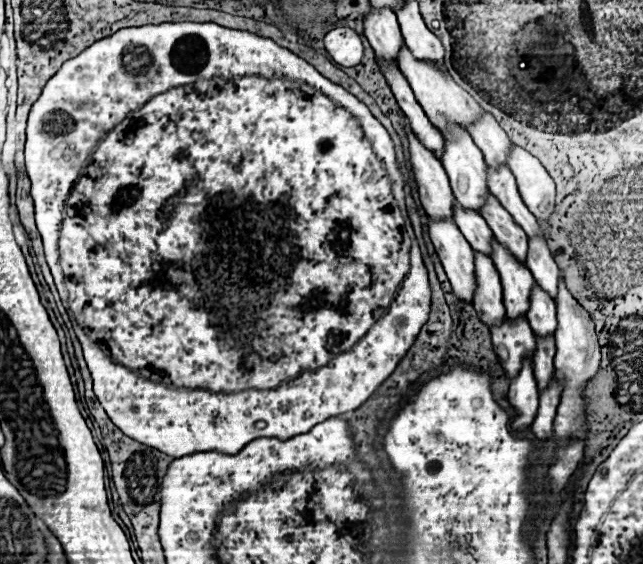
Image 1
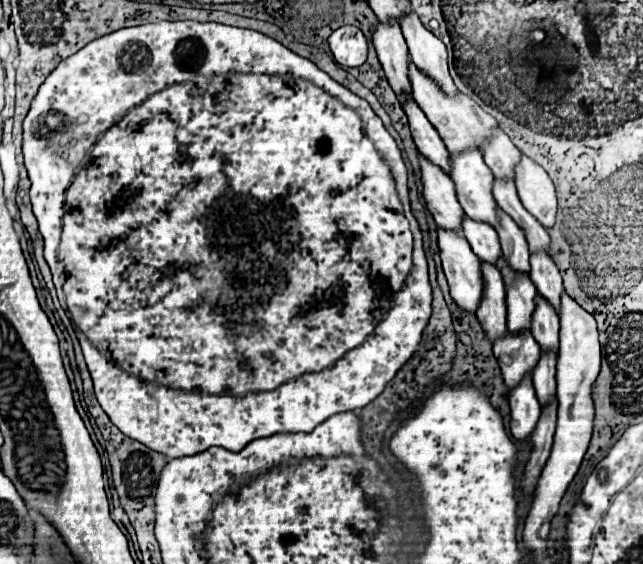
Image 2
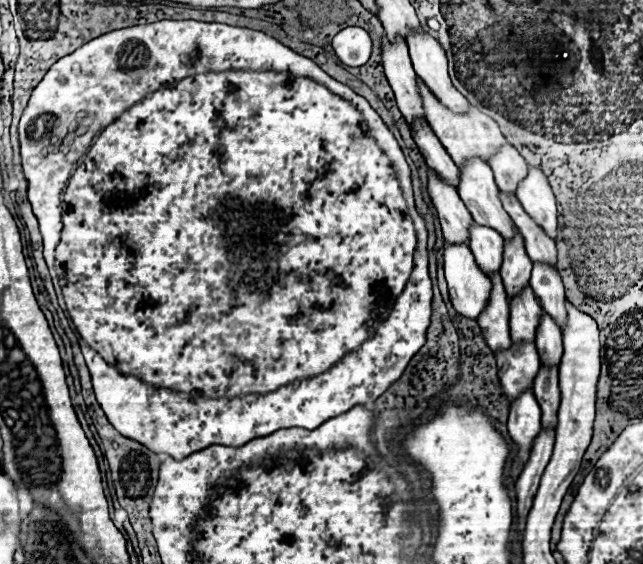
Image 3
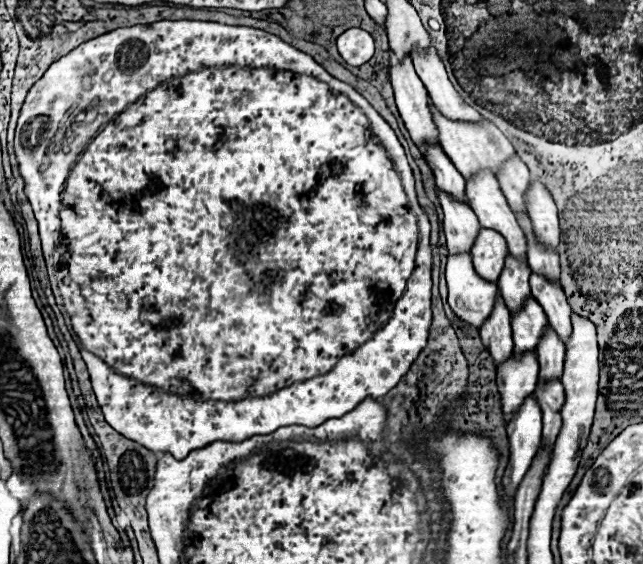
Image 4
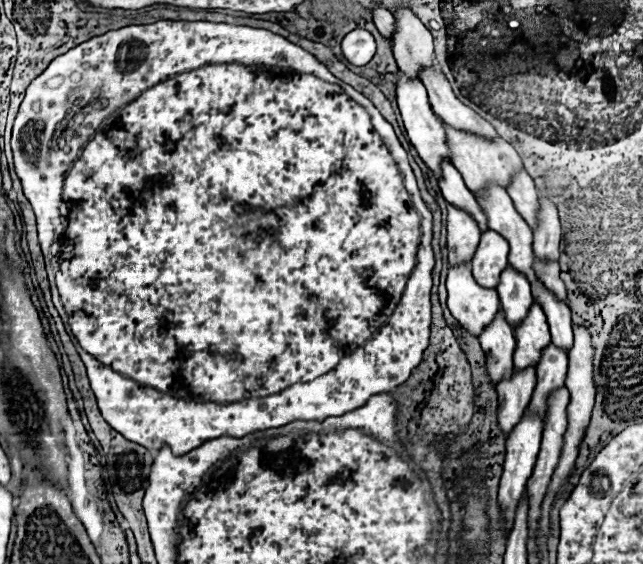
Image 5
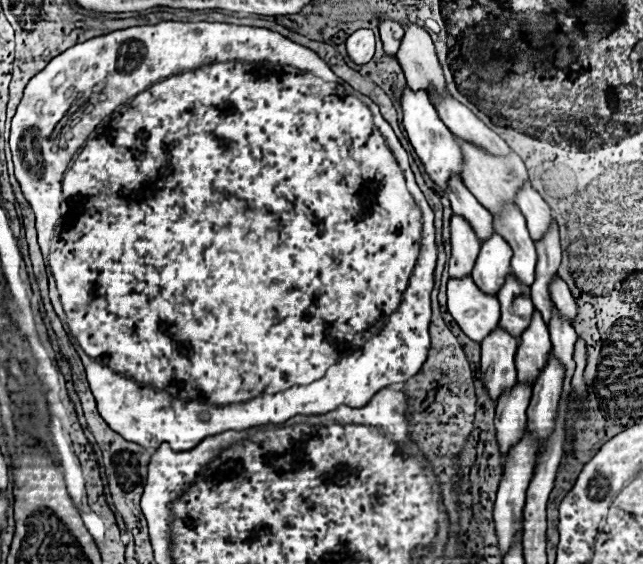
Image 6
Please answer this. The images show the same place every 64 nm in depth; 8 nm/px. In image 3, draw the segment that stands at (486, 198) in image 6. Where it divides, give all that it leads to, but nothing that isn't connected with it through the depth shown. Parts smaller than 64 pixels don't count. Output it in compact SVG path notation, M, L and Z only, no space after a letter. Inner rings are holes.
M420 78L416 82L418 82L418 92L422 96L422 108L426 112L426 120L432 126L432 130L436 132L436 136L440 138L442 146L448 150L448 154L452 156L452 160L458 166L464 162L464 158L470 158L470 156L478 156L478 158L486 160L490 156L490 152L494 154L494 150L498 150L498 146L502 146L502 142L506 142L502 132L500 132L500 128L498 128L498 124L490 116L480 112L476 106L470 104L468 112L462 112L462 114L452 112L448 106L444 106L432 94L432 90Z

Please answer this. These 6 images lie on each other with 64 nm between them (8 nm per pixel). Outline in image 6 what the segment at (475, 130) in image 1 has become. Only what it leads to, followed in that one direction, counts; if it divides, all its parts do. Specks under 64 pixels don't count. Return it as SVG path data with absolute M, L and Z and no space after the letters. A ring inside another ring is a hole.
M524 182L524 186L516 192L514 200L516 200L516 206L522 210L522 214L526 216L526 224L532 240L542 238L542 234L548 230L552 220L550 206L542 200L542 196L532 188L530 182Z

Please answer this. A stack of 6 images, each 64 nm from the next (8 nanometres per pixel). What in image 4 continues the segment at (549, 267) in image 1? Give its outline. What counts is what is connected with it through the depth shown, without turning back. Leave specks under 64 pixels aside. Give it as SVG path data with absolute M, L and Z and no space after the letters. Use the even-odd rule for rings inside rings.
M532 272L530 276L530 288L532 296L538 300L538 304L544 308L550 326L554 326L556 334L560 334L560 340L566 342L570 336L570 306L566 302L564 290L550 282L546 276Z

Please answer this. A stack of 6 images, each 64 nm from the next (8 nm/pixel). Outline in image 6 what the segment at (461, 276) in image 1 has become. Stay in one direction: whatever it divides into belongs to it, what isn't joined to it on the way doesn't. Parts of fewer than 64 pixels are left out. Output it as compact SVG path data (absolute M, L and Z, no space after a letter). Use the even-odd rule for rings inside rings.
M472 276L448 280L448 312L468 338L480 342L500 322L498 298L484 294Z

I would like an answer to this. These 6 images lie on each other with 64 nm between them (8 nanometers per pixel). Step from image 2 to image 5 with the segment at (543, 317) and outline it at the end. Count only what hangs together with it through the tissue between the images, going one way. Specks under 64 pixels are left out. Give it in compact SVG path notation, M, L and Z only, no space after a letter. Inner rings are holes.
M550 342L542 350L542 358L536 366L538 384L536 384L532 400L530 400L530 410L534 410L540 418L544 418L544 414L546 414L546 394L550 394L550 390L556 390L558 386L564 384L566 366L568 366L566 352Z

